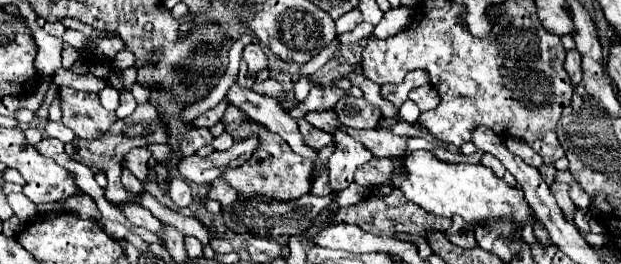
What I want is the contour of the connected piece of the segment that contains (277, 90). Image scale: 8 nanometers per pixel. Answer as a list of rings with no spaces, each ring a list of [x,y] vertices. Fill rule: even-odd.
[[[268,79],[266,83],[256,83],[256,85],[252,85],[252,89],[260,95],[268,95],[268,97],[274,97],[280,103],[284,103],[284,87],[276,79]]]

